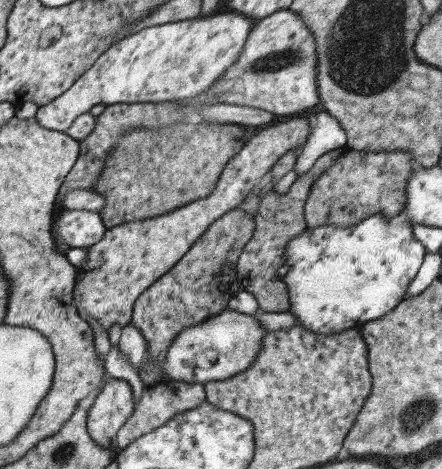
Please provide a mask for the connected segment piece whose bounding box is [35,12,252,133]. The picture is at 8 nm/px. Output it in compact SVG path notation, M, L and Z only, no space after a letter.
M238 12L210 17L169 22L158 26L143 28L112 43L76 82L52 102L39 107L35 115L40 126L57 132L66 132L80 114L90 112L98 104L112 105L124 103L160 103L184 101L204 94L232 64L243 54L242 48L250 34L252 22L248 16Z

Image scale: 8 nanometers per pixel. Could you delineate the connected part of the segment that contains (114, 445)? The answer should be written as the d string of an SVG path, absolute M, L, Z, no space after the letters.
M106 379L99 396L89 408L87 431L90 437L112 452L118 451L118 431L134 413L135 404L130 384L123 379Z

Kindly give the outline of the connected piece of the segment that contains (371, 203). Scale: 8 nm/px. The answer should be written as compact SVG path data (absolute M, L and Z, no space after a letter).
M345 149L344 154L312 184L305 202L307 226L348 228L380 212L388 220L399 218L404 212L406 203L406 183L416 166L412 163L412 154L404 150L366 152Z

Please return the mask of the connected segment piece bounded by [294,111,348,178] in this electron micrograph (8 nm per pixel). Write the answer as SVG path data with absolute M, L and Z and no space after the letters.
M327 111L318 113L316 127L309 134L307 144L301 148L296 158L296 178L310 170L320 156L338 147L344 147L347 142L346 130L341 128L340 122Z

